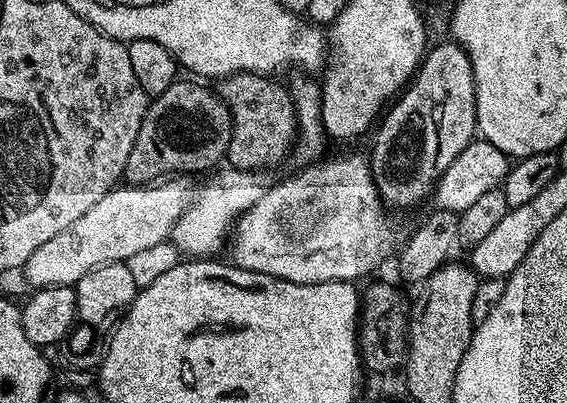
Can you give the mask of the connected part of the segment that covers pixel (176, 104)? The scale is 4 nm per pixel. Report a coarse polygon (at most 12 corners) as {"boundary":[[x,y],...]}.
{"boundary":[[208,84],[150,100],[124,180],[148,185],[226,160],[233,116]]}

